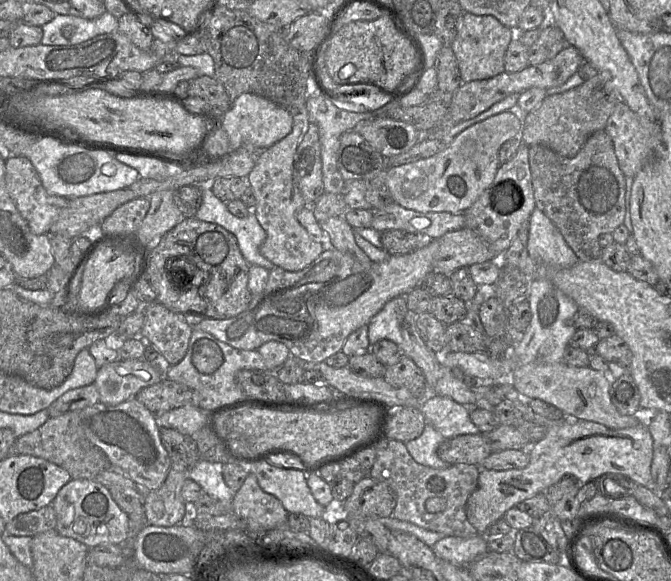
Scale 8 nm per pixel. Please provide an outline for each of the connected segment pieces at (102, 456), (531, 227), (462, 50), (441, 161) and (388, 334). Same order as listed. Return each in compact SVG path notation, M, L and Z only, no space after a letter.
M77 411L50 417L39 428L17 437L9 449L9 456L12 455L43 458L67 470L72 479L96 480L99 473L109 470L112 465L106 454L84 435L81 425L77 423Z
M534 209L527 227L527 252L532 259L561 268L572 267L579 261L555 224L540 209Z
M463 12L460 16L456 35L450 45L457 60L463 82L491 78L505 71L505 54L516 32L491 16Z
M509 111L501 112L466 128L444 150L432 157L389 168L383 172L381 178L384 179L394 202L406 209L421 213L465 213L494 180L500 165L501 145L519 132L519 119Z
M398 296L388 301L367 325L370 345L387 339L400 348L402 343L401 323L407 311L409 309L405 296Z

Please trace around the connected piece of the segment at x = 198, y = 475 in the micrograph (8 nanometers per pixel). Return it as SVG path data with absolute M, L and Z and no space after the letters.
M198 462L189 470L189 478L199 484L210 497L222 503L231 503L235 492L224 482L222 475L223 463Z

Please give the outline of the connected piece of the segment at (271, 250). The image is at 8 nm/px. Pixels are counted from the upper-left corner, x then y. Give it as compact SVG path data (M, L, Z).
M307 105L300 108L292 122L292 130L286 137L258 152L255 165L246 180L257 200L256 218L266 233L265 241L259 247L260 254L275 267L297 272L311 264L329 246L313 239L297 220L298 211L310 207L294 181L295 154L310 123Z

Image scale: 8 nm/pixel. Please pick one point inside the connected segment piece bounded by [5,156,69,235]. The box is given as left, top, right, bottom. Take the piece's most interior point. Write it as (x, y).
(39, 208)

